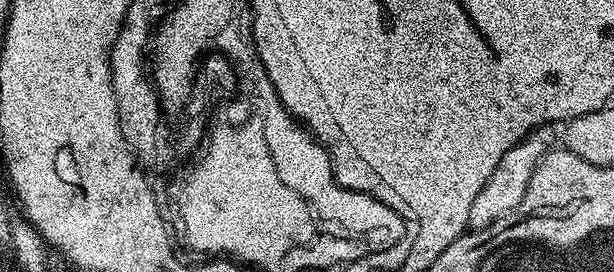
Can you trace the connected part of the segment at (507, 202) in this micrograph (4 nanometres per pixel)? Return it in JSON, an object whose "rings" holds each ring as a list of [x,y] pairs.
{"rings":[[[544,123],[529,132],[526,137],[522,137],[522,141],[518,141],[518,145],[514,145],[514,149],[509,149],[502,156],[502,161],[498,161],[498,165],[494,165],[494,173],[490,173],[490,181],[486,181],[486,185],[482,185],[478,197],[474,197],[474,205],[470,205],[468,225],[471,230],[480,231],[484,227],[494,225],[494,221],[498,221],[498,217],[510,213],[521,203],[522,199],[526,197],[530,177],[534,177],[534,169],[538,169],[538,165],[544,160],[545,155],[557,146],[561,135],[561,128],[557,124]]]}

